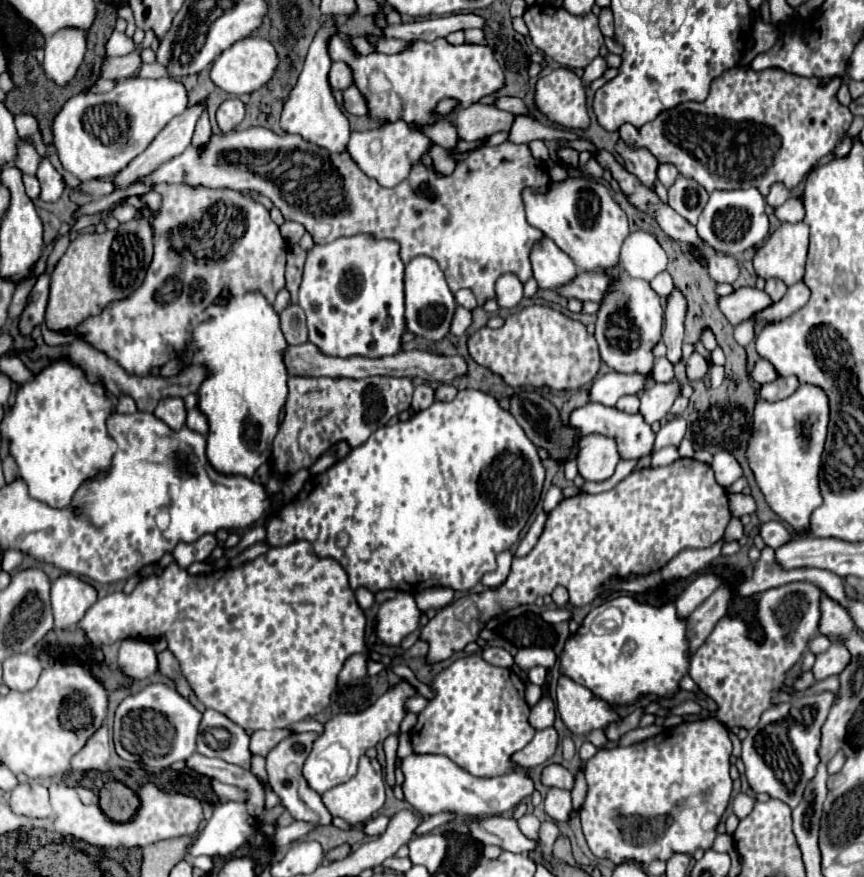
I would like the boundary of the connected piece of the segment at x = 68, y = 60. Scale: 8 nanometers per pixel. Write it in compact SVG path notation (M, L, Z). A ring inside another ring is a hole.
M59 29L55 35L45 39L43 69L47 77L57 85L65 85L77 73L85 49L87 33L81 33L81 29Z

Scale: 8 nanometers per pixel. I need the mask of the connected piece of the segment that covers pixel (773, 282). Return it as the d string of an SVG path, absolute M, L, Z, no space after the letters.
M771 277L769 281L765 281L765 293L767 293L773 301L781 299L781 297L785 295L785 291L787 291L787 285L785 285L783 281L777 281L775 277Z

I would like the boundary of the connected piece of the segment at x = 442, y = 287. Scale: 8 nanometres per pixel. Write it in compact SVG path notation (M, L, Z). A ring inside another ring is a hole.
M425 255L411 259L405 267L405 325L407 325L407 331L417 337L425 337L429 341L441 341L451 329L455 309L457 309L455 297L451 289L447 287L445 275L439 269L437 261Z

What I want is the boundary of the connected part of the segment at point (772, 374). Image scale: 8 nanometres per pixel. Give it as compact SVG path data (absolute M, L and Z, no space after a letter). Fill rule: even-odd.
M759 359L759 361L753 365L753 369L751 369L751 379L753 379L755 383L759 383L759 385L769 383L769 381L775 381L775 377L777 377L777 371L775 371L775 369L771 367L771 363L765 361L765 359Z

